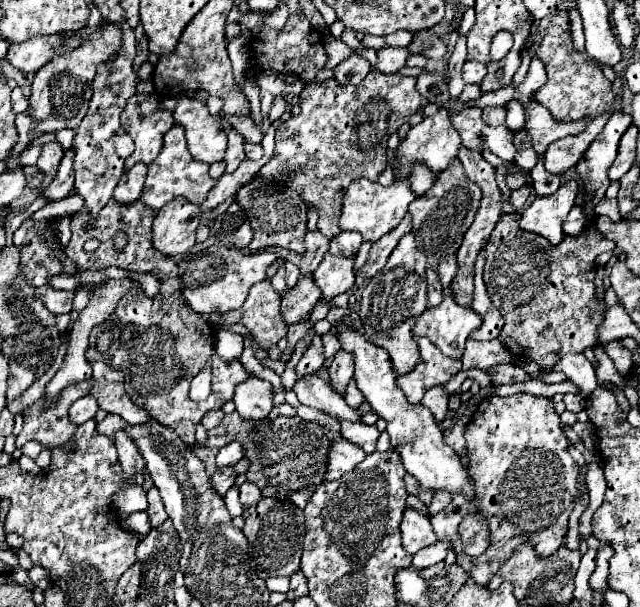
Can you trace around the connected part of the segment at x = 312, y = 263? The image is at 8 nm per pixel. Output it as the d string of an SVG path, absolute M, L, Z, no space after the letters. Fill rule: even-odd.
M317 229L315 231L307 231L307 235L305 235L305 249L307 251L305 251L303 261L299 265L303 275L305 273L313 273L319 267L323 255L329 251L329 239L325 235L321 235L321 231L317 231Z

